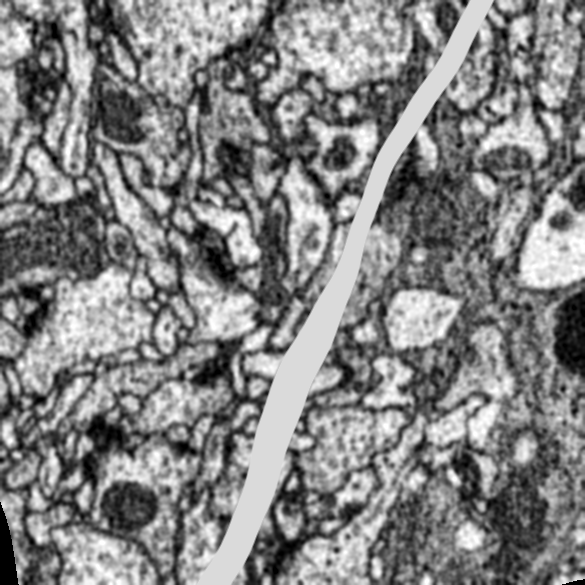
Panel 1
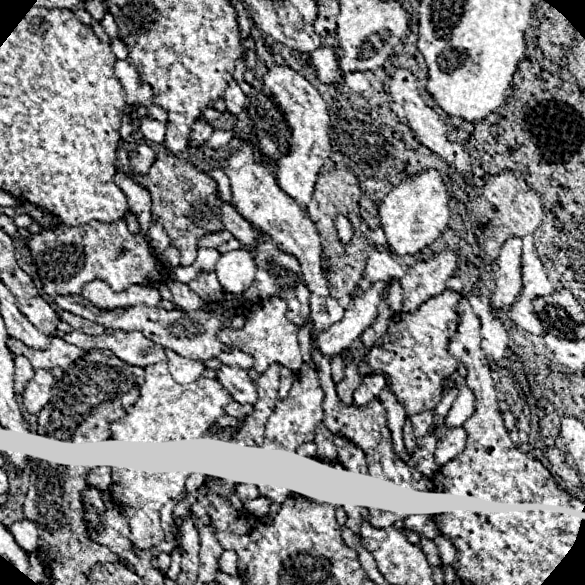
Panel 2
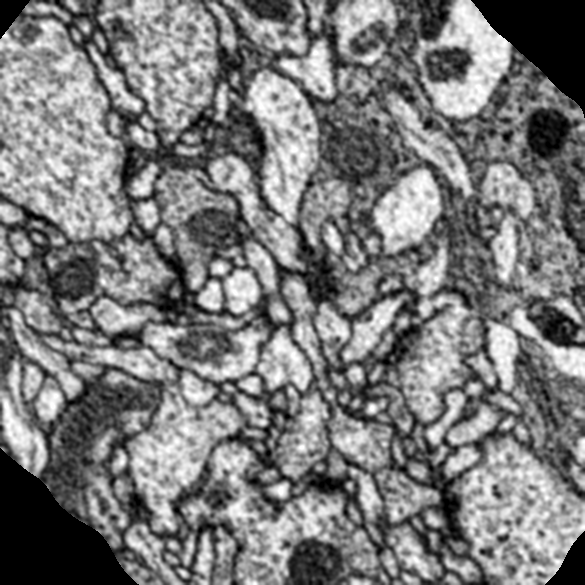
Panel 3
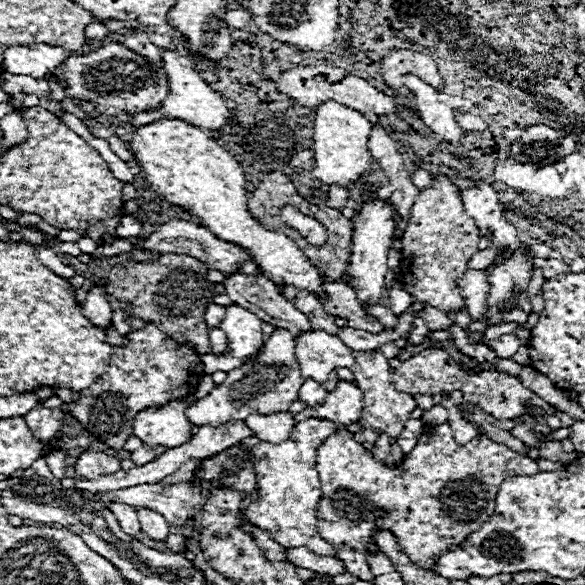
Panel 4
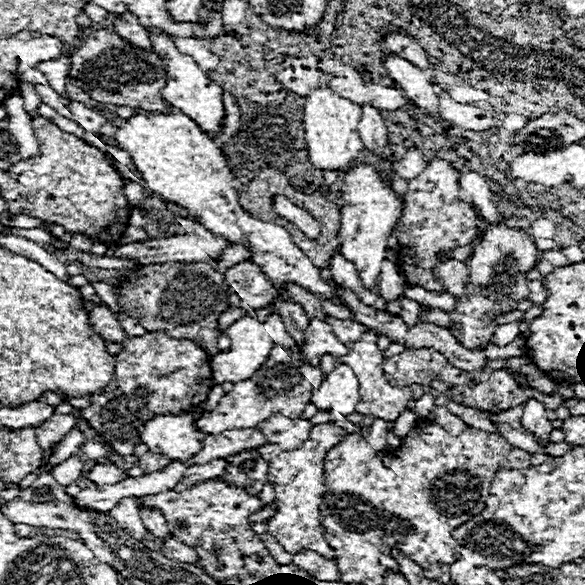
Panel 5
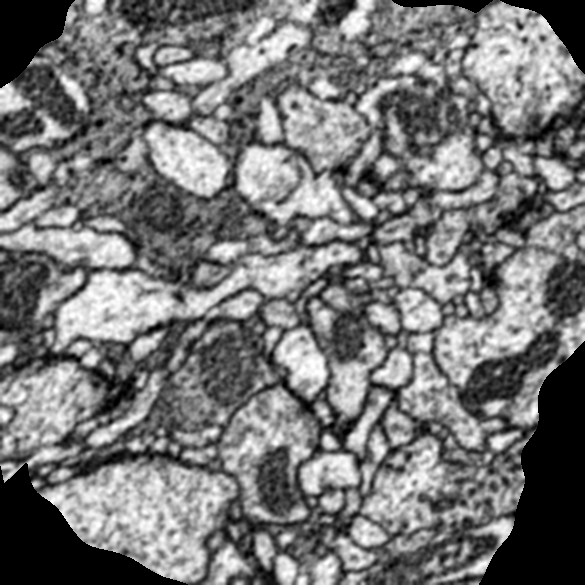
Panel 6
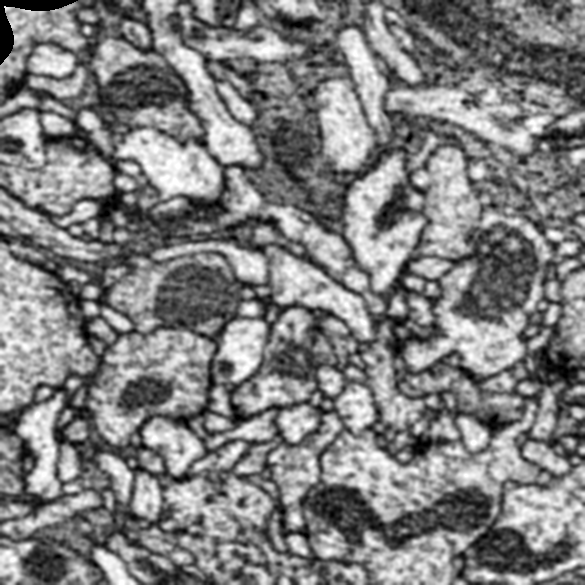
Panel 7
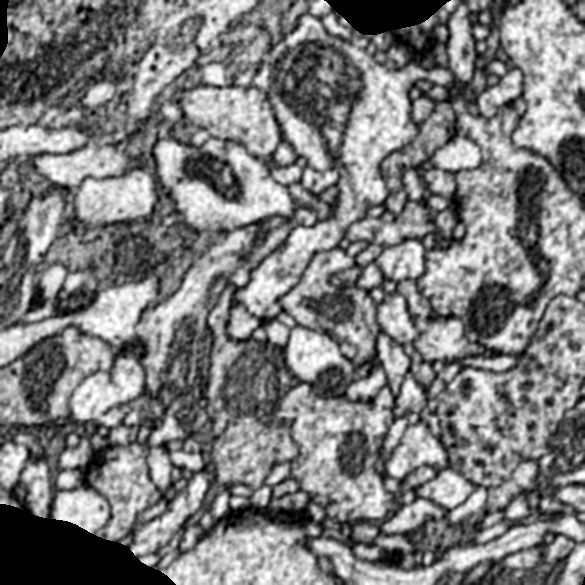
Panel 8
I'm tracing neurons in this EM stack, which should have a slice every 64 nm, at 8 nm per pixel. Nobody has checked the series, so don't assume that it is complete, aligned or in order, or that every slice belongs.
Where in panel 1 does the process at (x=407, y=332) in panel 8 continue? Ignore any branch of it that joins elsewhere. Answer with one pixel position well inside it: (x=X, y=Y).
(x=140, y=289)

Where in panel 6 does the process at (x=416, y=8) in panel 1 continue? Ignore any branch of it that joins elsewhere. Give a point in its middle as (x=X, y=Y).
(x=25, y=289)

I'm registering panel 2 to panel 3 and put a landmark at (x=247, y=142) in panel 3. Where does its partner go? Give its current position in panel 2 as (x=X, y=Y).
(x=260, y=134)

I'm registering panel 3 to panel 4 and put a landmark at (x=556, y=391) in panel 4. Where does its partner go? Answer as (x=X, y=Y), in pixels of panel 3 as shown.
(x=450, y=535)

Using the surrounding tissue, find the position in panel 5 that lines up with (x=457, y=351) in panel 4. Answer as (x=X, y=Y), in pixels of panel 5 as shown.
(x=450, y=343)

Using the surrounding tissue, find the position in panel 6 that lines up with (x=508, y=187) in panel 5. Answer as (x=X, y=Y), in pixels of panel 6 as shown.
(x=350, y=65)

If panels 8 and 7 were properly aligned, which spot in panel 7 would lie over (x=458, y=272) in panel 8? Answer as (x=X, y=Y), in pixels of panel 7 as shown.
(x=364, y=464)

